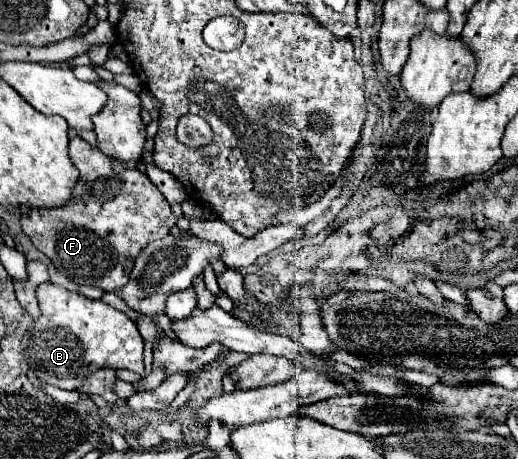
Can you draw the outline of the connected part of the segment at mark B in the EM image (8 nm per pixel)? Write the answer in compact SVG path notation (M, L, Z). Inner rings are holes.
M51 282L37 288L37 300L41 316L37 322L31 322L29 332L21 338L21 350L29 368L37 372L37 378L43 384L61 390L77 390L89 374L101 368L125 368L137 374L143 372L143 338L137 324L123 312L101 300L89 300Z

